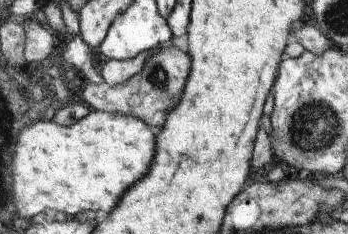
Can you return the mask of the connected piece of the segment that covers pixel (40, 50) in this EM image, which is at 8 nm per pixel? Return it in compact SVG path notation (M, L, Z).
M33 17L21 24L26 33L24 63L45 61L57 49L51 31Z

